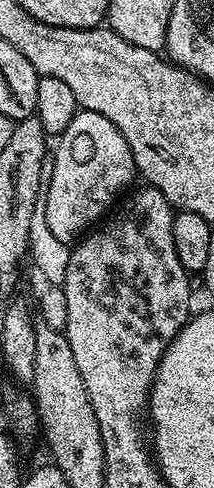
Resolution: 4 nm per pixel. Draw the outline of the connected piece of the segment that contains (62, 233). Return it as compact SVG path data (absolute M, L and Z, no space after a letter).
M79 110L74 119L70 121L70 126L66 127L66 131L59 134L57 138L58 145L56 147L56 153L52 155L52 161L54 157L54 163L50 165L48 173L48 180L44 191L44 206L46 207L46 223L49 224L50 231L53 232L57 238L63 242L71 244L75 242L90 226L93 226L96 222L99 222L106 214L107 211L117 202L117 199L134 183L133 179L136 179L136 164L134 163L133 152L130 151L130 145L126 143L125 137L117 129L117 125L112 123L110 119L106 119L104 115L99 115L97 112L90 112L88 110Z

